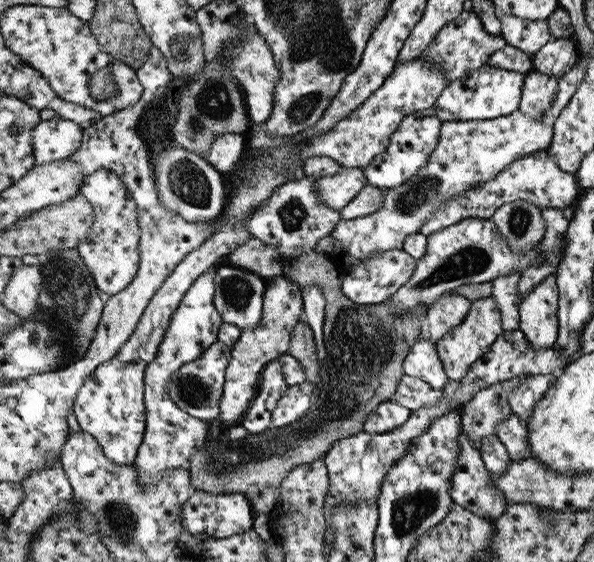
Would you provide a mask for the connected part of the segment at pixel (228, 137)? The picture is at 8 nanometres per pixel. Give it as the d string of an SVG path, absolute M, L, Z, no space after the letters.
M225 133L214 140L207 153L206 161L221 174L235 171L247 153L247 137L240 134Z

